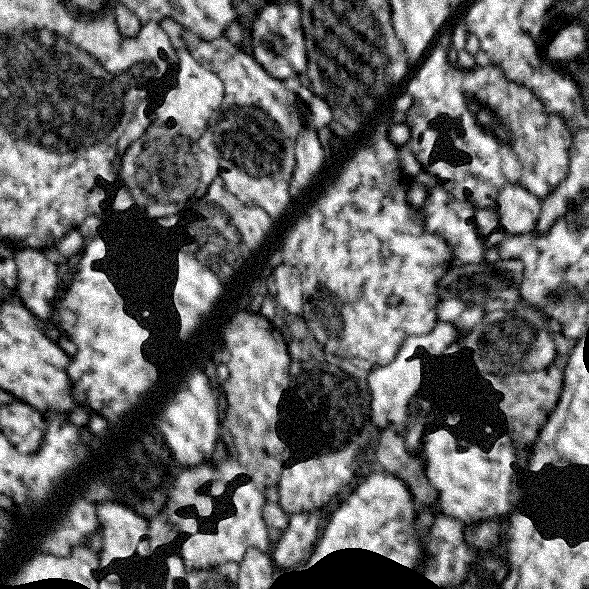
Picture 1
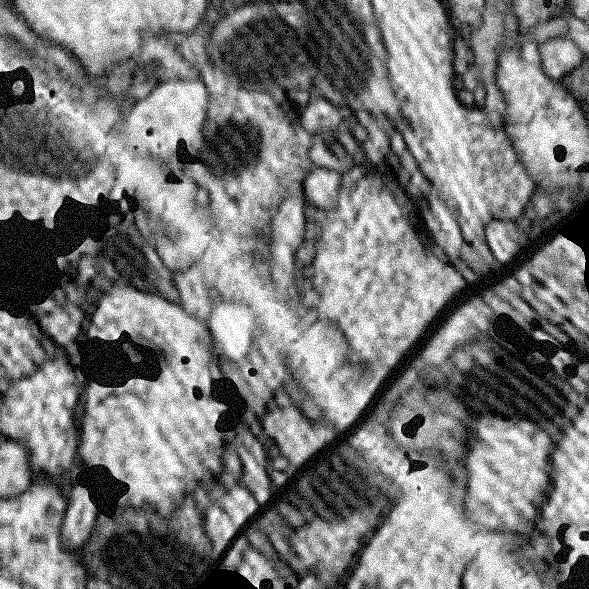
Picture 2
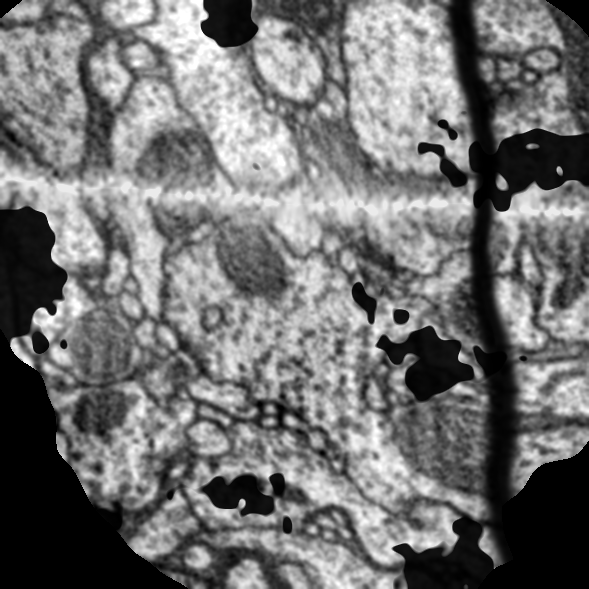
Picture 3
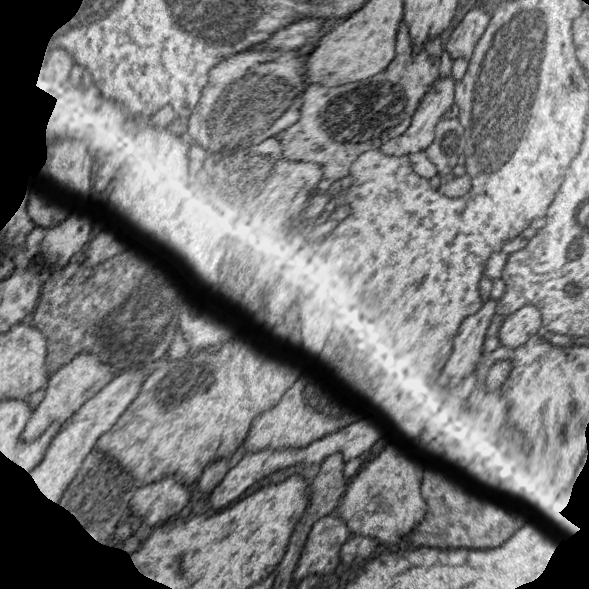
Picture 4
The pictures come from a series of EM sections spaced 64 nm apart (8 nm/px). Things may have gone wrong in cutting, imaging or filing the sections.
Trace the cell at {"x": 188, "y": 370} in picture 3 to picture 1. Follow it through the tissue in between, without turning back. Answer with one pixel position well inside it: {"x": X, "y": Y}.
{"x": 498, "y": 281}

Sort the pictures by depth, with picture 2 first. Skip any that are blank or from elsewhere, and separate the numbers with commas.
2, 1, 3, 4

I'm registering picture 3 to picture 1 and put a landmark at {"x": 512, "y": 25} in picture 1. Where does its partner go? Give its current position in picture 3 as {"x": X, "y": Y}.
{"x": 303, "y": 569}

